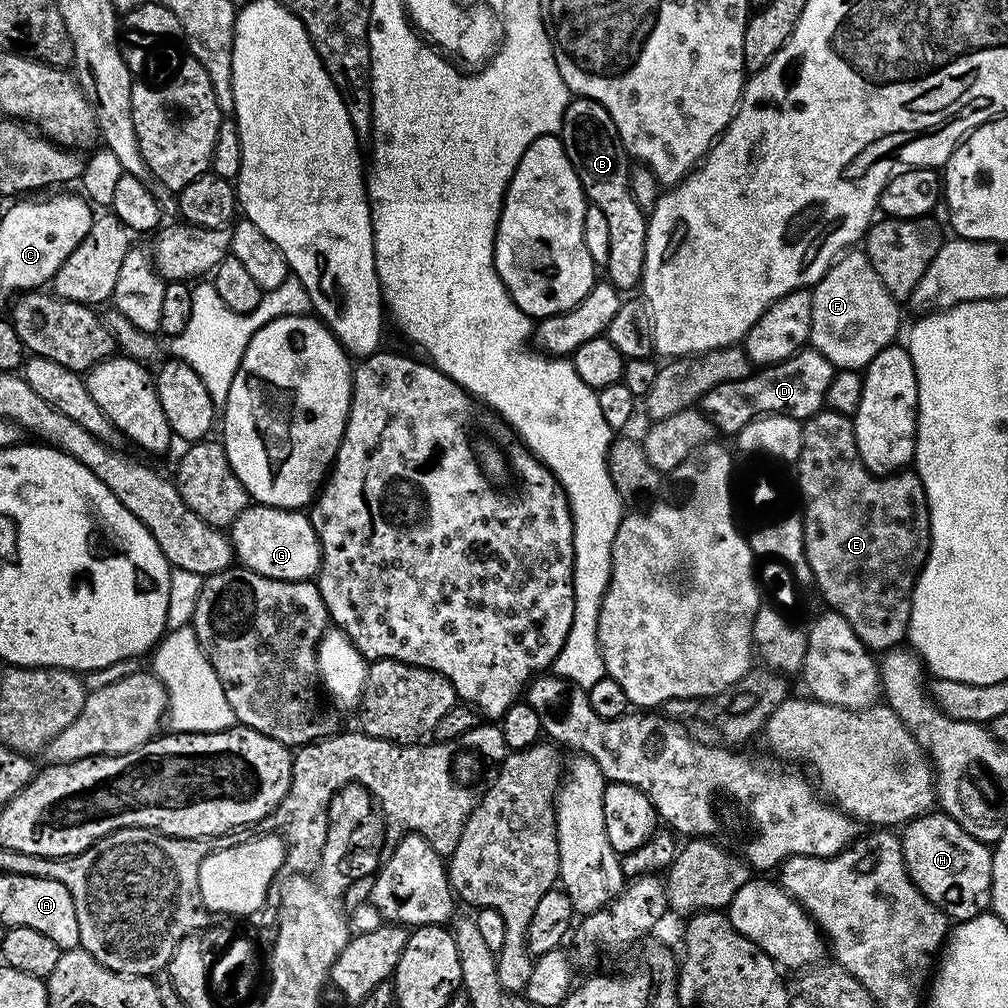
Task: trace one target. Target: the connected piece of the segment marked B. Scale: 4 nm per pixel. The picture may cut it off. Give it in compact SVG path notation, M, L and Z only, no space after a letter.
M572 98L564 111L564 121L560 124L558 135L570 158L570 166L574 166L574 174L578 174L578 182L589 205L602 210L610 226L607 283L619 288L621 293L631 293L628 291L639 285L642 274L648 221L646 214L630 194L630 157L624 149L618 130L601 104L593 100Z

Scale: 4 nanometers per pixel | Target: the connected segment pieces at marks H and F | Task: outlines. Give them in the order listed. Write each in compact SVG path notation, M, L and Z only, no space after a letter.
M929 810L903 825L900 845L914 886L953 921L969 920L989 911L992 848L966 834L954 818L942 810Z
M848 250L833 260L826 274L811 289L811 347L825 356L837 370L863 370L868 363L897 339L901 305L878 278L863 250Z

